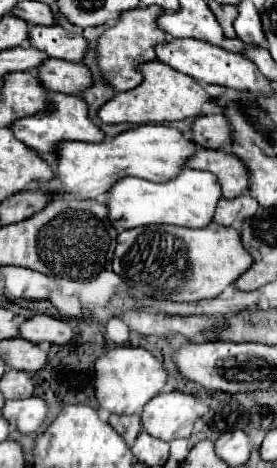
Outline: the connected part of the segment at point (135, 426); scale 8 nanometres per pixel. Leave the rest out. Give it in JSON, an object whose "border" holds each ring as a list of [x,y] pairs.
{"border":[[[112,414],[108,418],[108,422],[110,422],[112,428],[116,428],[116,432],[124,438],[124,442],[128,446],[134,444],[136,436],[142,430],[142,422],[140,422],[140,416],[138,414],[134,414],[134,416],[116,416],[116,414]]]}

